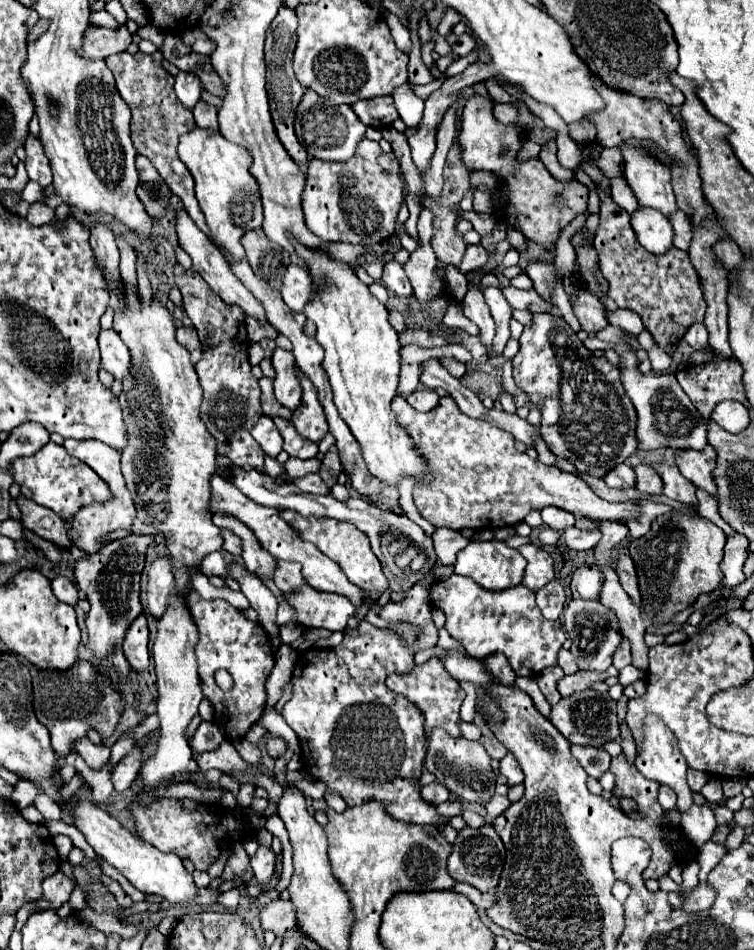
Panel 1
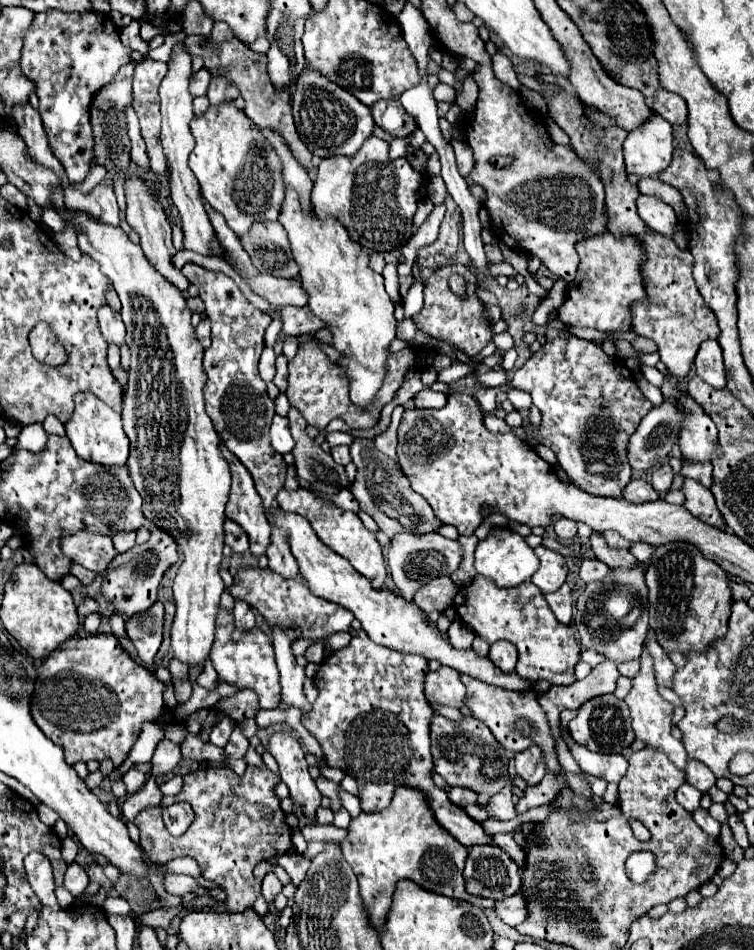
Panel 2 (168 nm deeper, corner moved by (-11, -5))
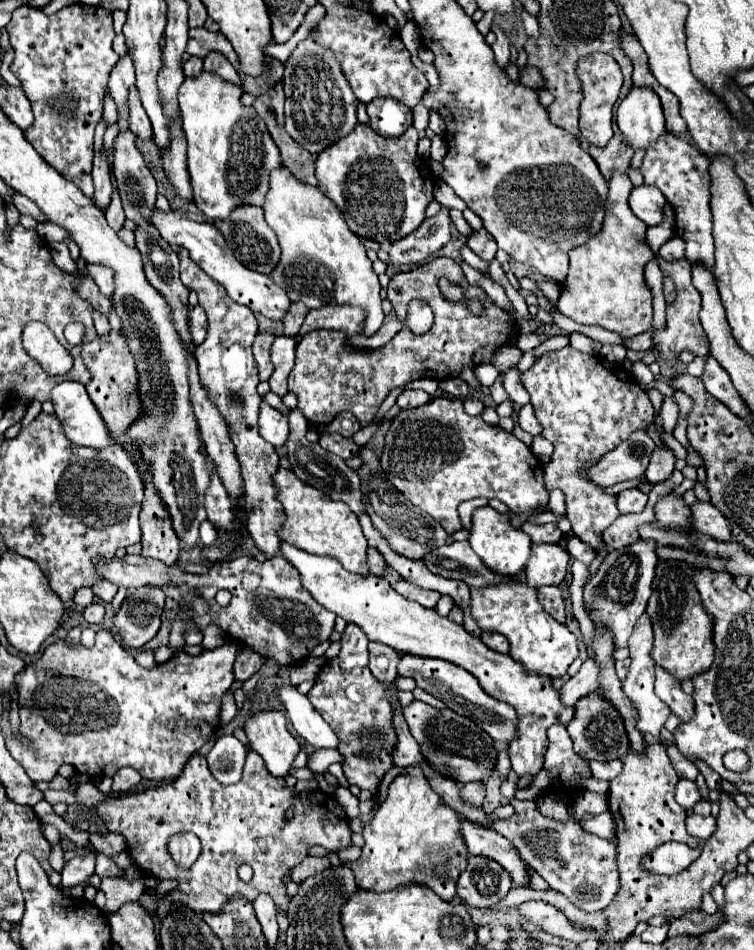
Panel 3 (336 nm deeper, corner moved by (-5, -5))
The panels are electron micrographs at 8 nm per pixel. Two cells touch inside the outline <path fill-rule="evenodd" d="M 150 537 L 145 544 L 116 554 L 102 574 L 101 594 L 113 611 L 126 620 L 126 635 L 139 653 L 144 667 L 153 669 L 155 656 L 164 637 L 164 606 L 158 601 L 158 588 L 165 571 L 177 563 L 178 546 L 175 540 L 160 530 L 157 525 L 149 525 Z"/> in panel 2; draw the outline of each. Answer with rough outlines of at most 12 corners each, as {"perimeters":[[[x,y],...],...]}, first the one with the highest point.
{"perimeters":[[[157,525],[116,554],[101,594],[126,621],[158,602],[162,576],[180,557]],[[155,602],[125,628],[144,667],[164,637],[164,606]]]}

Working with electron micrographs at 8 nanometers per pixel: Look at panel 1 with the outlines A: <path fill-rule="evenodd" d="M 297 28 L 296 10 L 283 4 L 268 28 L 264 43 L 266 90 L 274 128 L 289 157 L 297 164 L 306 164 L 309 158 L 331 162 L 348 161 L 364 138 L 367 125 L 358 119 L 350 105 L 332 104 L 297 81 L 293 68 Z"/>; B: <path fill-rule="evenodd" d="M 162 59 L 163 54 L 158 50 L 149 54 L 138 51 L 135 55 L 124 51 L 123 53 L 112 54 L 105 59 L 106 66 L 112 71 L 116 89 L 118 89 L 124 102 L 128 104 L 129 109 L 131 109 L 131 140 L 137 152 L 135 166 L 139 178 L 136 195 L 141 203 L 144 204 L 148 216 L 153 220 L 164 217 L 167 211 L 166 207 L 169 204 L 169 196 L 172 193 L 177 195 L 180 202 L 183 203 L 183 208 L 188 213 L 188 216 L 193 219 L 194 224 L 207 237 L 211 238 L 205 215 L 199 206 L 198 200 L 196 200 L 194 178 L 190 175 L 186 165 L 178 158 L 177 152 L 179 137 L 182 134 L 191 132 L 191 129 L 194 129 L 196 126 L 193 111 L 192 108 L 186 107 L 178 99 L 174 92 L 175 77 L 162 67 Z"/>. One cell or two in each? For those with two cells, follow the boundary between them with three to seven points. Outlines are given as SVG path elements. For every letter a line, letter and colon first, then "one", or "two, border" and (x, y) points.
A: two, border (305, 89), (295, 109), (293, 130), (299, 144), (309, 157)
B: two, border (137, 154), (140, 153), (145, 156), (171, 193)

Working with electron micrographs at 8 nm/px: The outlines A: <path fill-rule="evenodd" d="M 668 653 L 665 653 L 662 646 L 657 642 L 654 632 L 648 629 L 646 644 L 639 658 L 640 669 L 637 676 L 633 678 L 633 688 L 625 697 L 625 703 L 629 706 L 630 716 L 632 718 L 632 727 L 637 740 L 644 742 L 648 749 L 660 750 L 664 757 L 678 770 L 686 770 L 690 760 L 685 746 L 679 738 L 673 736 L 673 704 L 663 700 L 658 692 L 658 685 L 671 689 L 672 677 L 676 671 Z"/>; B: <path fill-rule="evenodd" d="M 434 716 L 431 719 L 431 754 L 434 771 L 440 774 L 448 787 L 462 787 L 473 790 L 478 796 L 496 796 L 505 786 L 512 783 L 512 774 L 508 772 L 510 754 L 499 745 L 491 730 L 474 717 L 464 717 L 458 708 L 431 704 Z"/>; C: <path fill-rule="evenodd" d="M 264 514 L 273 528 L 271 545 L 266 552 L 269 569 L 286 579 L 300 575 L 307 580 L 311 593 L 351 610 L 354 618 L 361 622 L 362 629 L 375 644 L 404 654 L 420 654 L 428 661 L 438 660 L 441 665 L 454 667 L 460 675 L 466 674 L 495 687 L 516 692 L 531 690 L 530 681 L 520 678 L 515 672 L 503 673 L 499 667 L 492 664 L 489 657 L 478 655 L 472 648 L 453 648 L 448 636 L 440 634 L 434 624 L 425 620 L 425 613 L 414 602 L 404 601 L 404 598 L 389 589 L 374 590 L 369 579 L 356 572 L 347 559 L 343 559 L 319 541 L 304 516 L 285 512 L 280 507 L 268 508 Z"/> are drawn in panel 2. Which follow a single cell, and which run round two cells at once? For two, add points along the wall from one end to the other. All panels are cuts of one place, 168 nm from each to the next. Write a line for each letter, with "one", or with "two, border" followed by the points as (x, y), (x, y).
A: two, border (644, 649), (650, 656), (654, 678), (658, 684)
B: two, border (434, 713), (439, 713), (455, 721), (464, 718)
C: two, border (273, 528), (277, 528), (287, 537), (287, 544), (300, 574)

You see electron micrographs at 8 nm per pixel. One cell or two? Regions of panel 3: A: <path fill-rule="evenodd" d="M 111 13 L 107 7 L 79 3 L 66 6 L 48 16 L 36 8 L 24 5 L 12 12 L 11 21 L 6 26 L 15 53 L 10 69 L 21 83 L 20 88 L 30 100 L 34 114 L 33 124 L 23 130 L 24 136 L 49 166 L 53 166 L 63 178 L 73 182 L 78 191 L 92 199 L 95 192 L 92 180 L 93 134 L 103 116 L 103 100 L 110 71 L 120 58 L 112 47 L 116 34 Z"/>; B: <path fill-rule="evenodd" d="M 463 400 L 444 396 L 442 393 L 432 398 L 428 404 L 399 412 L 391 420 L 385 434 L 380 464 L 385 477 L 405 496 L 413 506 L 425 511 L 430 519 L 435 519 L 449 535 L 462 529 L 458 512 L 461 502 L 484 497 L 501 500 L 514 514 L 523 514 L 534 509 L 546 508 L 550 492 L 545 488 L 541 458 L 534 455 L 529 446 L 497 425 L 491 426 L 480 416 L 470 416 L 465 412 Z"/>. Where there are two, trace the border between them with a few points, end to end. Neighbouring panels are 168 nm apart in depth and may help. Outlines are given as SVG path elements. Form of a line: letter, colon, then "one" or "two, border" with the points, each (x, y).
A: one
B: one

